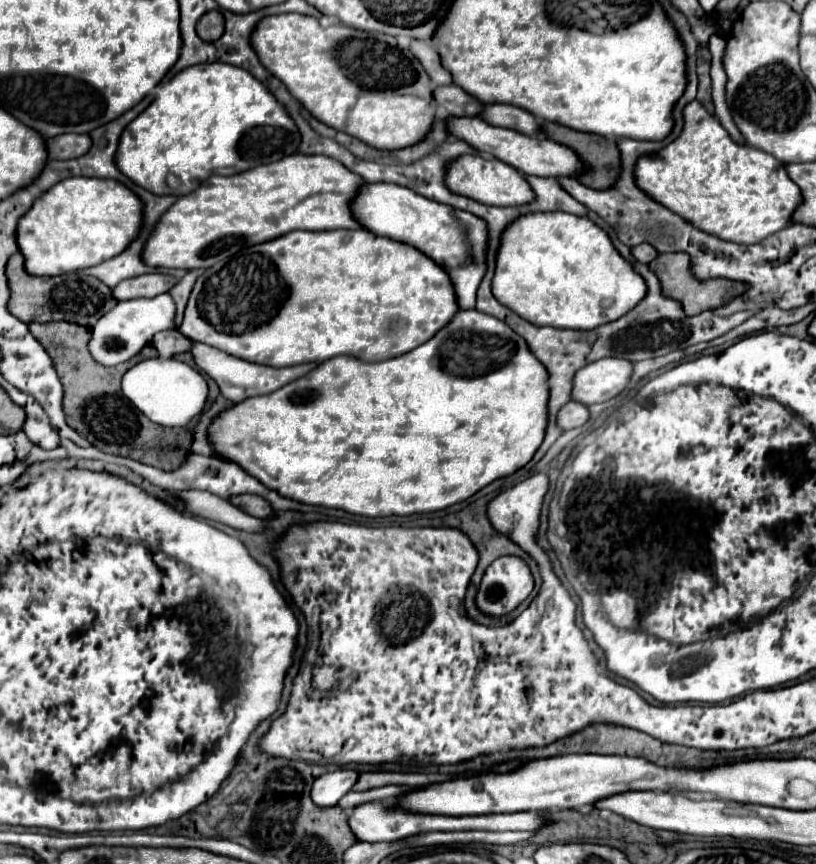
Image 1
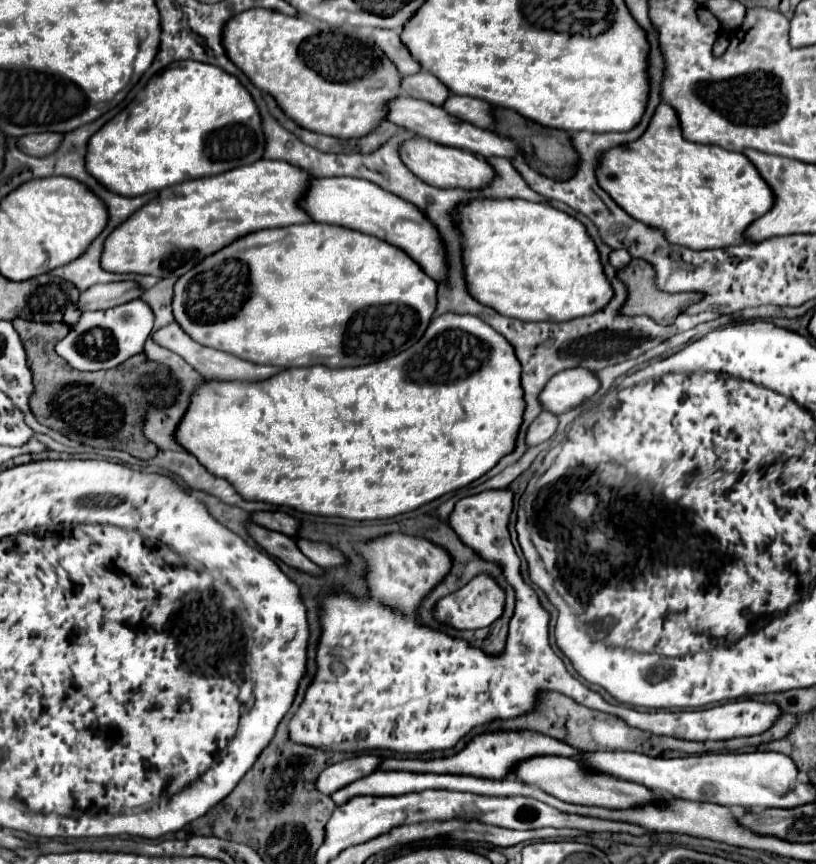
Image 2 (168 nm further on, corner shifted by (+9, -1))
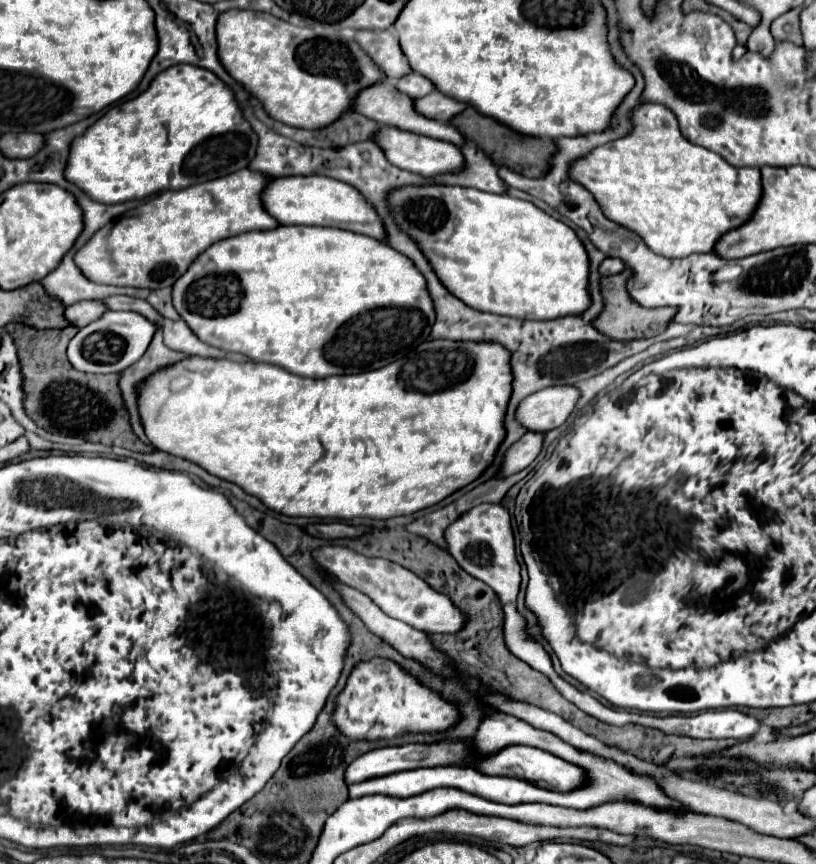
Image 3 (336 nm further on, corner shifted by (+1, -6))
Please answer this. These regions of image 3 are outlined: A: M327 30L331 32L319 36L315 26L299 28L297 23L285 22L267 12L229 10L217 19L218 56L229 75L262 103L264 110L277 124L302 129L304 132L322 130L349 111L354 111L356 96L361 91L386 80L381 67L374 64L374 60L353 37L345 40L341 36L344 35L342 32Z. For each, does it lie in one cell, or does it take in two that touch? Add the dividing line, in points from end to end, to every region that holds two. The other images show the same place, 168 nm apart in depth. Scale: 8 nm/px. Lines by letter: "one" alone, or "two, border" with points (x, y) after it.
A: one

